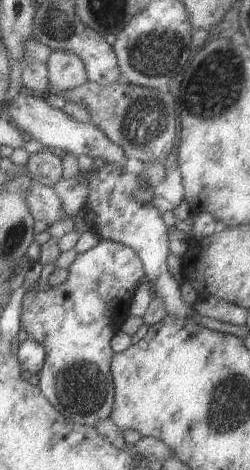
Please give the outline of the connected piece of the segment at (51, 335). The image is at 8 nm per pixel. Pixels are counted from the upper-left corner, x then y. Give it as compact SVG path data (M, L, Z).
M103 238L95 247L79 254L68 271L69 277L62 284L47 286L40 291L35 285L26 294L22 327L28 337L41 342L47 351L47 362L41 373L39 386L49 402L70 421L83 426L97 426L105 419L112 418L114 413L117 392L112 373L114 353L111 339L134 311L132 299L140 285L139 281L143 277L146 279L146 267L136 249Z

